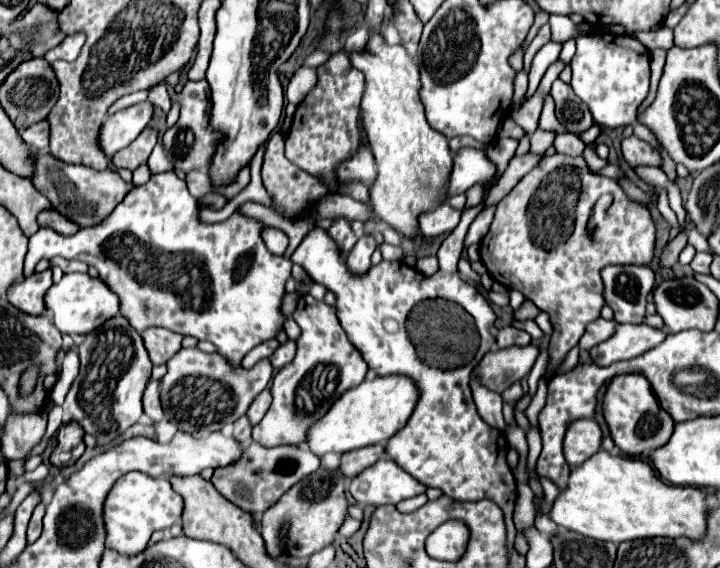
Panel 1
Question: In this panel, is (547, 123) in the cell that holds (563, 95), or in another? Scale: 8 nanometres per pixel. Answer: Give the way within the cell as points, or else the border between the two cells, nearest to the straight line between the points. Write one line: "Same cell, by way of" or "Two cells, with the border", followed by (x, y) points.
Two cells, with the border (550, 94), (551, 98), (554, 100), (555, 103), (556, 117), (558, 117), (558, 119), (565, 126), (567, 126), (568, 131)

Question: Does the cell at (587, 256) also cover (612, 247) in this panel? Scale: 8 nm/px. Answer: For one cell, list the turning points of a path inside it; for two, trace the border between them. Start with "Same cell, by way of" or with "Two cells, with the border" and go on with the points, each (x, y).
Same cell, by way of (611, 246)

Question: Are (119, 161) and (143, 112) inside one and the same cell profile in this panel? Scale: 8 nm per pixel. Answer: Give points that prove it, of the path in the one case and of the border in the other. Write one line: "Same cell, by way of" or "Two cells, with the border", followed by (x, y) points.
Two cells, with the border (111, 158), (118, 151), (133, 143), (140, 136), (140, 133), (143, 133), (150, 126)

